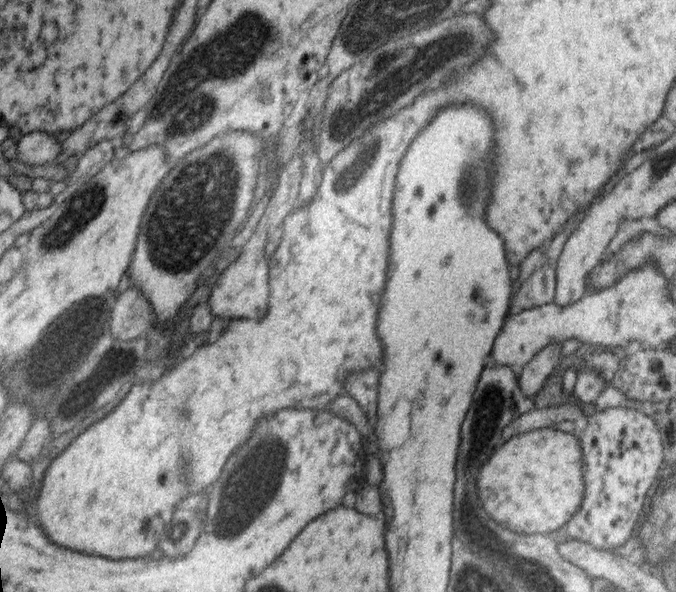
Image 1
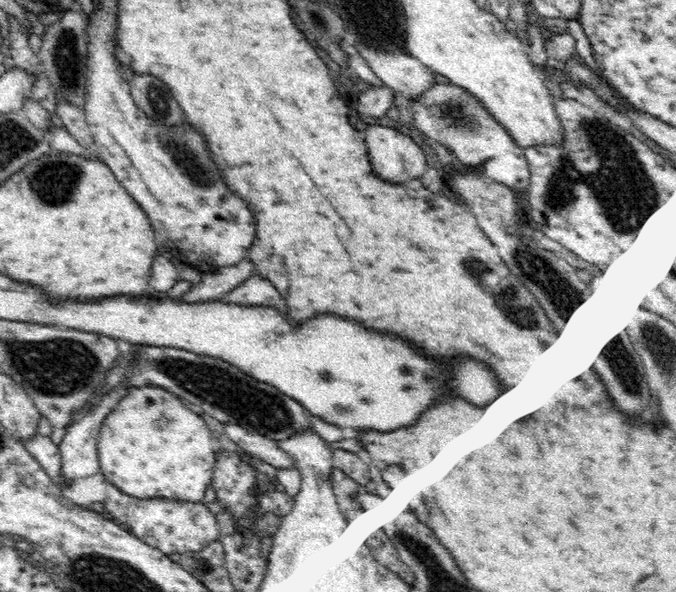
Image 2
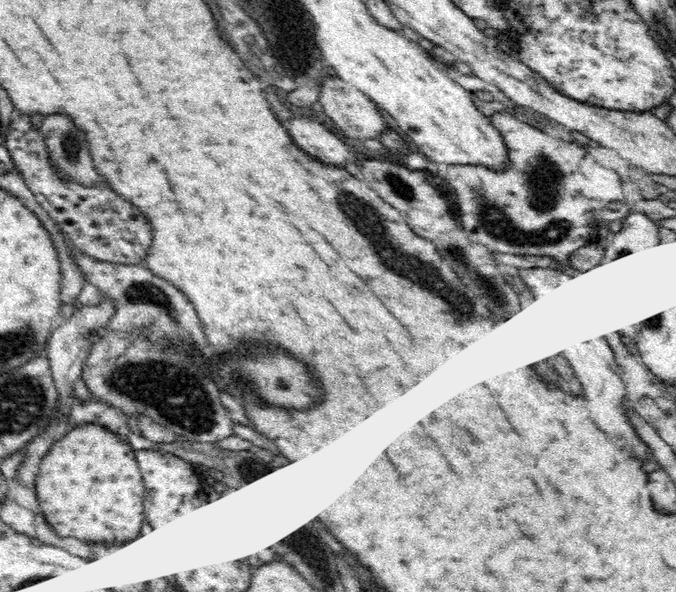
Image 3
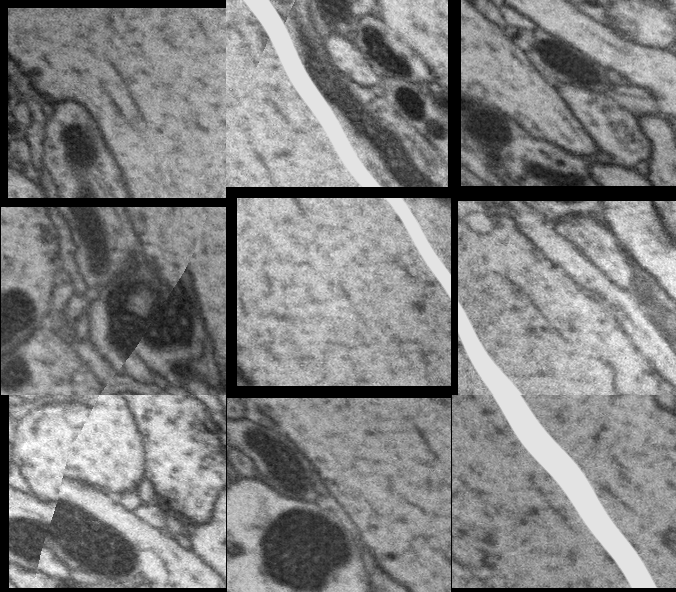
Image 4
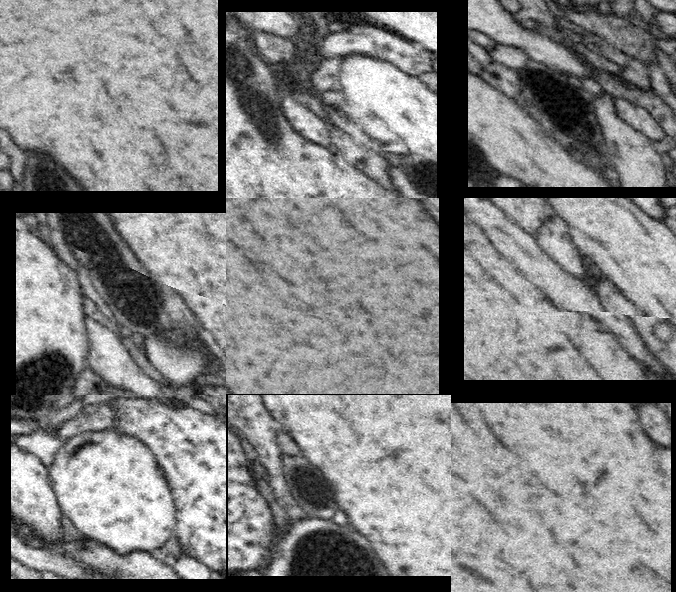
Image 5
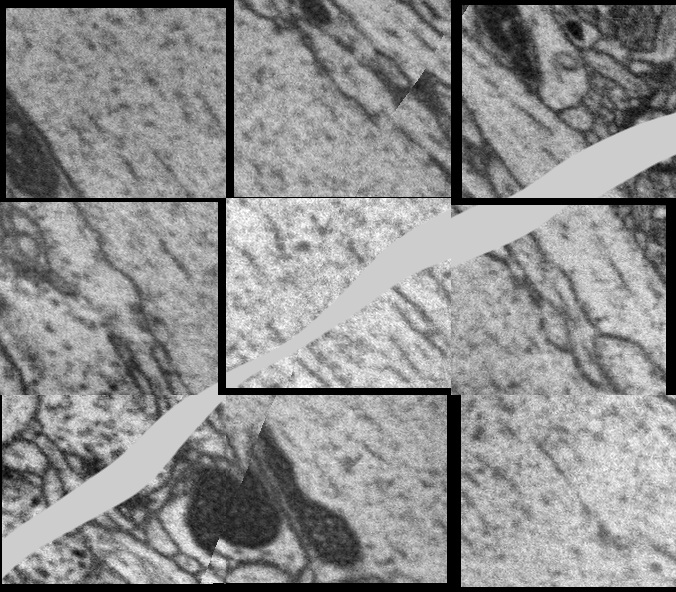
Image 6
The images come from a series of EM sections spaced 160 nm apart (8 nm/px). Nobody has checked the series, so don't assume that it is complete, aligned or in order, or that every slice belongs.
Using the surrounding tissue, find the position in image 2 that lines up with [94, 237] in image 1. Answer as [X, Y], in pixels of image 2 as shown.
[478, 44]

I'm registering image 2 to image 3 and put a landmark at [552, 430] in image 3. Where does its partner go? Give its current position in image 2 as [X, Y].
[606, 410]

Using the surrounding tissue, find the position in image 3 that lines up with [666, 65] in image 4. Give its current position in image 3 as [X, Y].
[604, 99]

